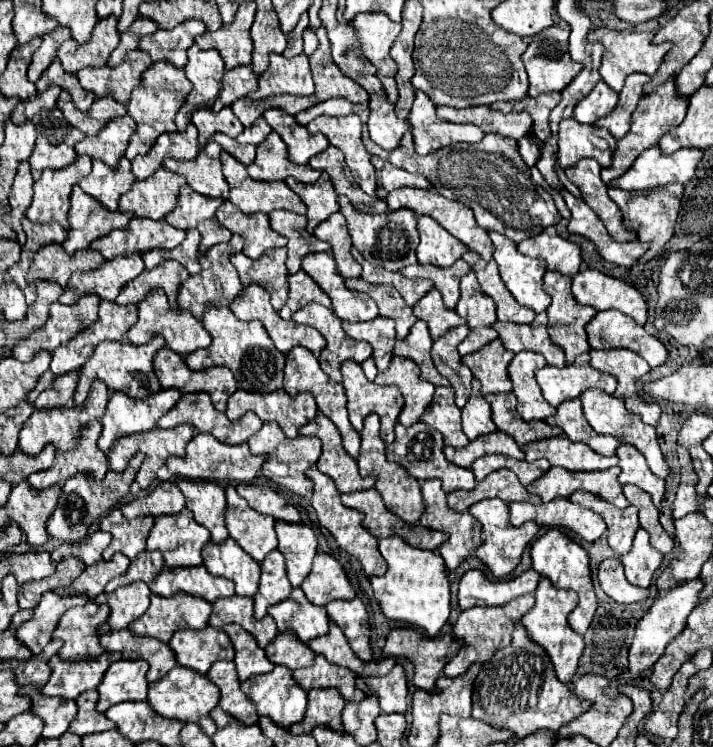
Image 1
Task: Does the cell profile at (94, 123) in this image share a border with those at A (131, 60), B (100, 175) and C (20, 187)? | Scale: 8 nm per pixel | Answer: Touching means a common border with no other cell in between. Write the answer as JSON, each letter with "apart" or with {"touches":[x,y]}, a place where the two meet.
{"A":{"touches":[113,98]},"B":"apart","C":"apart"}

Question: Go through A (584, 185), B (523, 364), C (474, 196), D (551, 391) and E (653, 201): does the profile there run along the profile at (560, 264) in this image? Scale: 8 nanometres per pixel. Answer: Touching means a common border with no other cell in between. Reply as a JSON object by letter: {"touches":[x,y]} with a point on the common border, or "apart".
{"A":"apart","B":"apart","C":{"touches":[529,237]},"D":"apart","E":"apart"}

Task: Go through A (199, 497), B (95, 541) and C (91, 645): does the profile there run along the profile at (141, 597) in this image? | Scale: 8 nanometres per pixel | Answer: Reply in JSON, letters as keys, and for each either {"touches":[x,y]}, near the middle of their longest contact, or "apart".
{"A":"apart","B":"apart","C":{"touches":[107,604]}}

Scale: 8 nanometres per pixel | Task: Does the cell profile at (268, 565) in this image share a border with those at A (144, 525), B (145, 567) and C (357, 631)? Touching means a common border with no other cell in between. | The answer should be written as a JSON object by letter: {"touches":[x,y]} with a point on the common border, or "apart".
{"A":"apart","B":"apart","C":"apart"}

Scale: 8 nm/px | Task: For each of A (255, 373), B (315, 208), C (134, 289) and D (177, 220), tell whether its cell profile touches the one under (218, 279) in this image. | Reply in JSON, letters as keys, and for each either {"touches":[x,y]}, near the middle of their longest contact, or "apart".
{"A":{"touches":[213,306]},"B":"apart","C":{"touches":[178,292]},"D":{"touches":[216,244]}}

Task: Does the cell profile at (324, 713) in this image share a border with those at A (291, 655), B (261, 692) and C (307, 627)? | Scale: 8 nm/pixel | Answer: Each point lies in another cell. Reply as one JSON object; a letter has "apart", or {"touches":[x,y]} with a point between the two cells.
{"A":"apart","B":{"touches":[304,712]},"C":"apart"}

